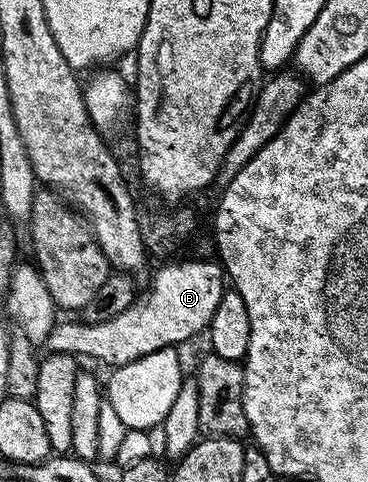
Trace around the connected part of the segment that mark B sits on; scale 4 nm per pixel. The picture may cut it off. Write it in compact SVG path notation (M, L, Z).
M208 259L178 260L168 261L159 266L161 268L152 281L150 295L143 304L142 301L135 302L116 317L104 322L88 323L76 319L75 321L62 322L63 320L61 320L55 322L45 342L47 350L53 353L66 353L75 357L86 355L110 365L109 367L118 368L124 364L129 364L130 361L138 360L144 355L149 355L151 352L156 352L158 349L176 347L198 333L203 334L224 296L226 273L223 266L214 259L213 261Z

